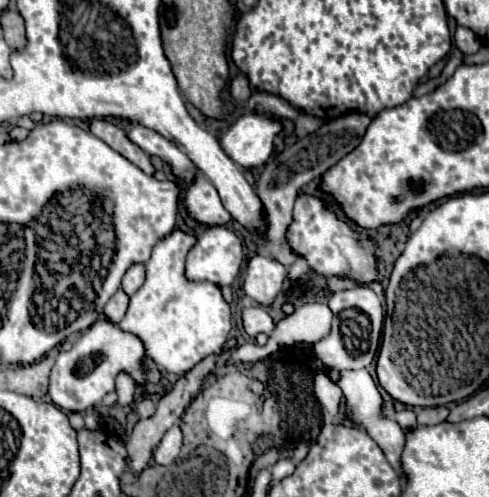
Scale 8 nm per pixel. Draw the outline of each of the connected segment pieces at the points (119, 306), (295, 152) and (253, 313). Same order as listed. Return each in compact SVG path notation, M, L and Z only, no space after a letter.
M119 289L119 291L107 301L107 305L105 305L105 309L103 309L105 317L107 317L111 323L119 323L119 321L125 317L125 313L127 313L127 303L129 303L129 297L125 295L123 289Z
M349 113L345 117L339 117L331 123L321 125L315 133L307 135L305 139L297 141L293 147L279 153L275 159L265 163L261 177L257 181L257 195L265 205L265 217L267 217L267 237L265 237L265 249L267 253L277 259L281 265L289 267L295 263L297 253L285 243L285 229L289 227L293 219L293 203L301 191L303 185L317 179L323 171L327 171L331 165L335 165L339 159L343 159L347 153L351 153L363 139L365 129L369 127L371 119L363 113Z
M245 307L243 309L243 325L245 325L247 335L251 335L251 337L255 337L259 333L269 335L275 327L273 319L269 317L269 313L263 307Z

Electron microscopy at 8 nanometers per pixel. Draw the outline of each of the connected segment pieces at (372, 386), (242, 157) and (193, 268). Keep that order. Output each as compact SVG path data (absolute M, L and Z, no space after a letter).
M357 369L357 371L343 371L337 385L343 391L343 397L347 401L349 407L349 415L355 423L359 423L361 427L367 429L367 433L379 443L379 447L383 449L387 461L391 463L391 467L399 473L399 477L405 481L405 475L401 475L401 447L405 447L405 433L401 431L401 427L397 425L397 421L383 417L381 415L381 395L377 391L377 383L373 381L373 377L369 375L367 369Z
M251 113L239 117L227 133L219 137L221 149L241 167L261 167L273 153L273 137L281 131L281 123L273 117Z
M228 226L209 227L189 251L187 277L225 287L235 281L242 263L243 245L237 235Z

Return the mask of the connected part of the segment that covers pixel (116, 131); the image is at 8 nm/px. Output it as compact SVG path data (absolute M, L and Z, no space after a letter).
M93 119L91 121L91 133L95 137L99 137L101 141L105 141L111 149L115 149L117 153L121 153L125 159L129 159L131 163L135 163L147 175L155 173L151 161L149 161L149 155L145 151L141 151L141 147L137 147L115 121Z

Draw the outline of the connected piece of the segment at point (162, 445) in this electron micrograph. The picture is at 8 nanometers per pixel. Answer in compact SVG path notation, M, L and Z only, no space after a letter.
M173 425L173 427L163 435L163 439L159 441L157 449L153 451L153 461L159 463L159 465L169 465L169 463L173 463L173 461L177 459L177 455L179 455L181 443L183 443L181 429L179 429L179 425Z

